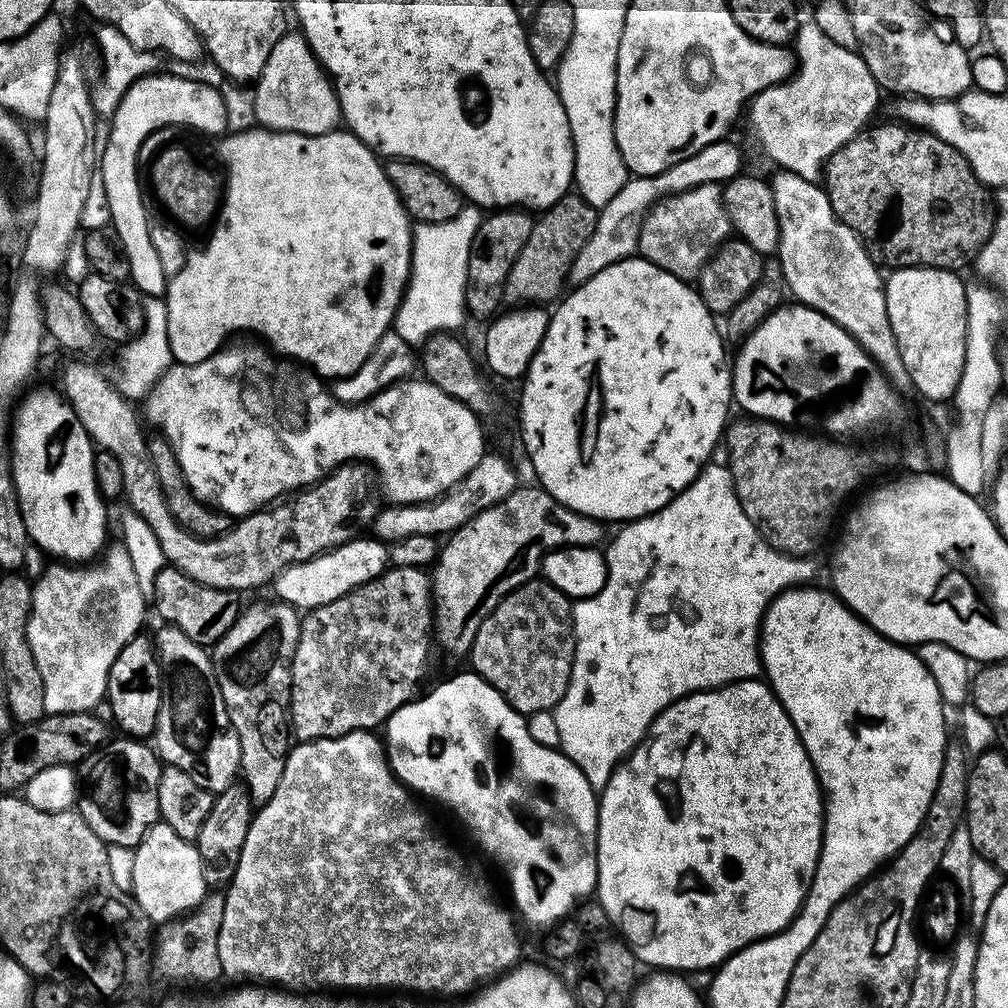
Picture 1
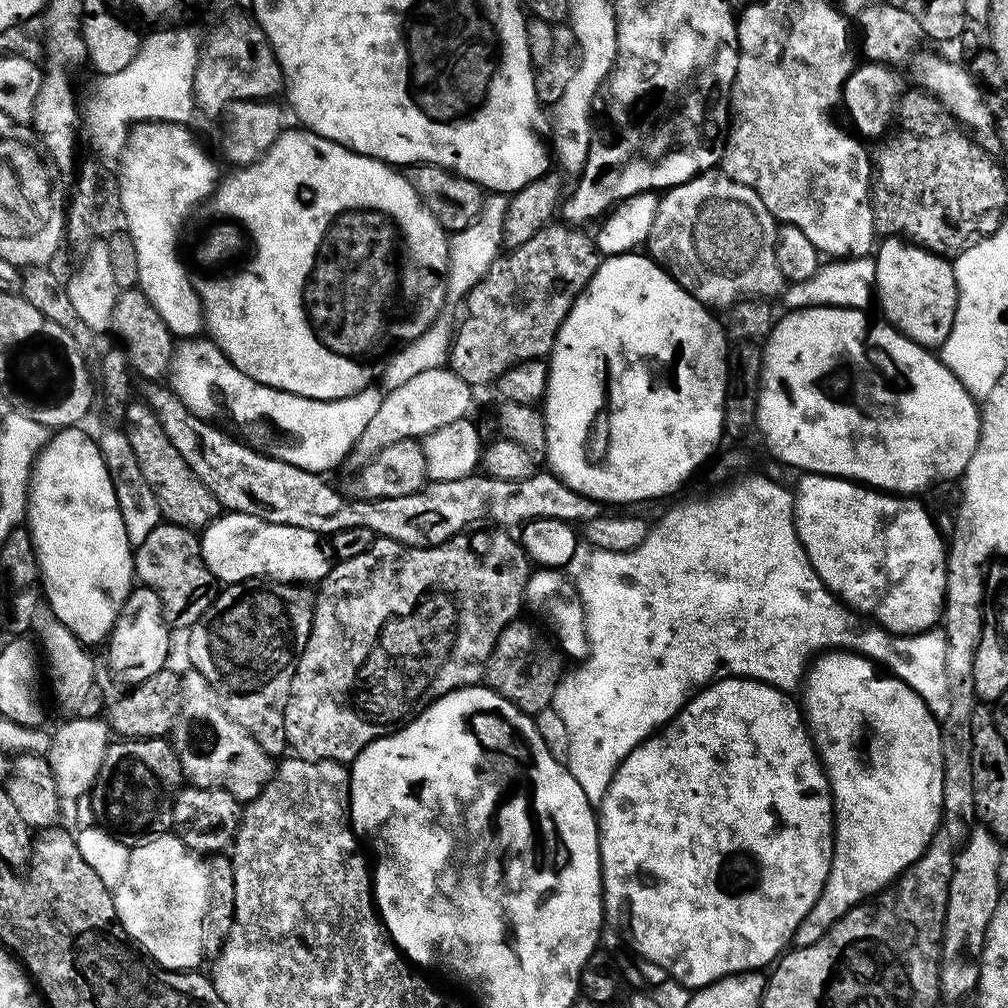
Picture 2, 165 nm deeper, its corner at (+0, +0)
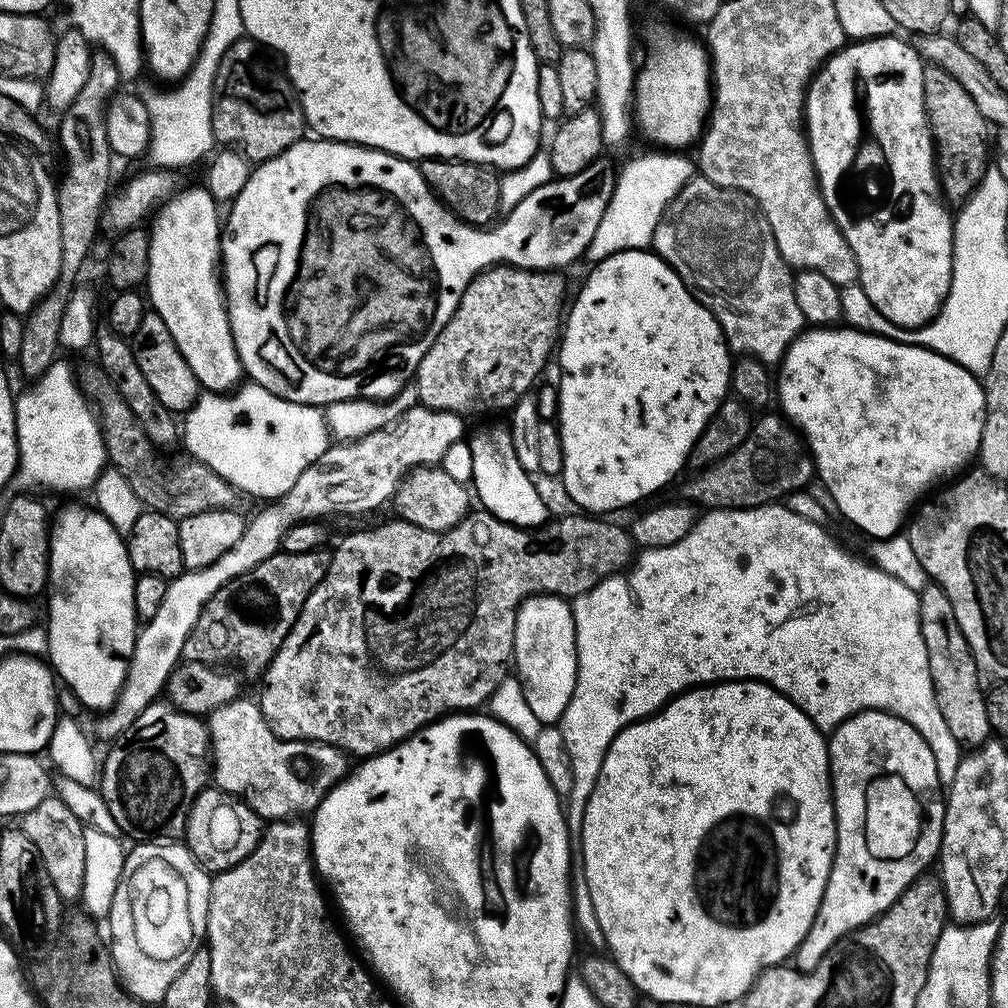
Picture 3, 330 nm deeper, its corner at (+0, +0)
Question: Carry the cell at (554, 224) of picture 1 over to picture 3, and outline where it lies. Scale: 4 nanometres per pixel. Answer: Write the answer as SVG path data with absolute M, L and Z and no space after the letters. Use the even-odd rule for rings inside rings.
M493 266L474 277L468 289L460 295L454 314L436 336L436 341L428 347L427 354L420 359L415 370L414 383L419 403L425 408L456 412L471 418L475 412L511 409L521 396L529 395L531 388L528 387L537 383L536 375L543 370L548 355L551 352L553 355L562 324L564 284L556 276L559 275L552 270L532 272L528 268Z

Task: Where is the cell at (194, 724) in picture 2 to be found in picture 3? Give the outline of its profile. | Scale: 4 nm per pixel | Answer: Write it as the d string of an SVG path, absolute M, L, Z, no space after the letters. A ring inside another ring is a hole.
M235 703L224 704L215 708L206 720L210 733L210 760L214 765L214 784L220 791L242 798L244 803L265 821L283 819L289 814L304 814L300 812L311 813L325 792L329 792L336 785L337 779L349 771L349 757L340 749L329 744L317 744L315 740L284 740L275 736L267 720L258 719L255 711L243 716L242 713L236 712L236 707Z

